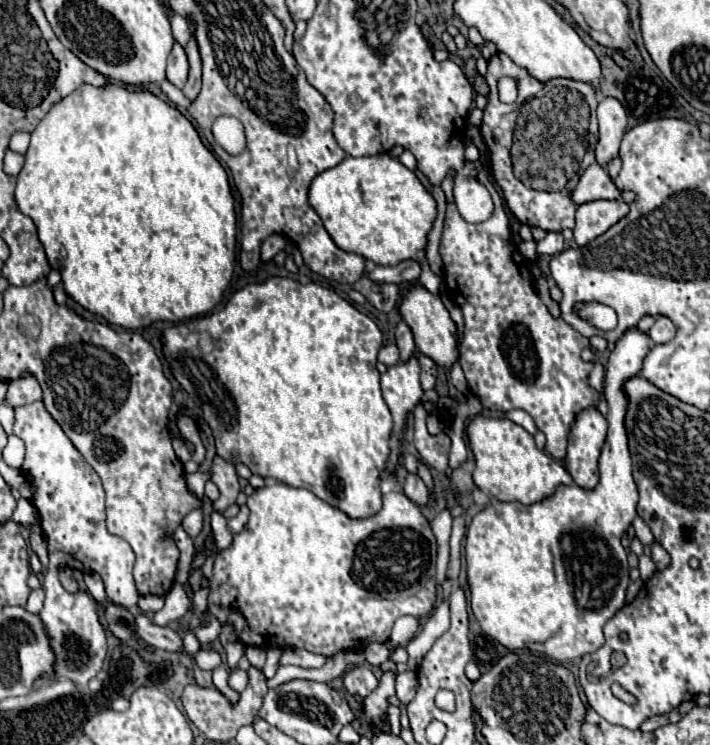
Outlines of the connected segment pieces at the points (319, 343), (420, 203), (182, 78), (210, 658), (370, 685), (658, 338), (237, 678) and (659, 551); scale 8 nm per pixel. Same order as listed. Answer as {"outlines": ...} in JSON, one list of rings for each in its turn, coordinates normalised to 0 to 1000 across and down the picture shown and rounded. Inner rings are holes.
{"outlines":[[[[382,372],[373,380],[356,380],[334,391],[314,417],[289,426],[289,428],[269,428],[263,434],[238,439],[230,447],[230,471],[241,490],[244,506],[255,514],[255,519],[269,530],[277,546],[283,546],[289,565],[300,576],[303,600],[306,608],[325,621],[345,621],[356,638],[379,640],[396,648],[404,648],[410,654],[427,654],[444,662],[449,670],[463,675],[466,681],[475,681],[494,697],[517,697],[537,686],[539,681],[539,664],[537,664],[537,635],[545,627],[548,619],[548,589],[554,579],[554,560],[548,557],[548,549],[537,533],[534,522],[534,498],[528,495],[531,487],[531,471],[537,466],[539,450],[534,439],[508,417],[503,417],[494,407],[480,401],[469,388],[452,385],[446,380],[424,383],[413,374],[396,374]]],[[[534,205],[525,211],[486,211],[475,224],[455,230],[441,240],[435,251],[435,272],[452,291],[461,313],[483,337],[511,342],[531,356],[562,356],[570,348],[582,348],[593,356],[593,380],[607,393],[618,393],[618,380],[624,379],[624,373],[607,364],[599,345],[601,315],[610,307],[615,291],[615,272],[610,262],[593,248],[587,235],[570,227],[562,213],[554,213],[545,205]]],[[[246,58],[238,79],[235,79],[235,106],[246,114],[246,117],[258,117],[263,109],[263,98],[266,98],[266,85],[263,85],[263,74],[258,68],[255,60]]],[[[280,871],[280,877],[275,879],[275,887],[283,898],[303,898],[311,893],[311,879],[303,871]]],[[[500,895],[486,903],[483,919],[494,933],[503,930],[508,936],[517,936],[523,928],[528,928],[534,922],[534,911],[525,906],[525,901],[520,895]]],[[[925,426],[923,436],[914,444],[914,452],[920,460],[939,460],[951,452],[951,436],[939,426]]],[[[339,882],[337,887],[337,898],[334,901],[323,901],[323,922],[334,930],[339,930],[348,919],[348,906],[345,906],[345,895],[351,895],[348,882]]],[[[920,729],[917,737],[920,737],[920,745],[917,745],[917,748],[920,748],[920,756],[925,758],[925,764],[928,764],[928,766],[939,764],[939,761],[945,758],[945,748],[942,748],[942,742],[939,742],[928,729]]]]}

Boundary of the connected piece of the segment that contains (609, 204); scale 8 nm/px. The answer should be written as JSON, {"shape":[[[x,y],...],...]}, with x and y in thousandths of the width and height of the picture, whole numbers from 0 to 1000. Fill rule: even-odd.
{"shape":[[[875,267],[866,270],[835,270],[813,278],[813,302],[807,307],[810,326],[824,332],[844,315],[849,315],[858,305],[863,305],[875,291],[886,286],[886,275]]]}

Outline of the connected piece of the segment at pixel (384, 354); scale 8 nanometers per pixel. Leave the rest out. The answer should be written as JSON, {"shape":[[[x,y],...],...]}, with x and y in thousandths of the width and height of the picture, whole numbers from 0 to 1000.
{"shape":[[[542,463],[542,466],[537,466],[537,471],[534,471],[534,485],[539,485],[542,490],[554,490],[554,487],[559,487],[562,485],[562,471],[559,471],[559,463]]]}

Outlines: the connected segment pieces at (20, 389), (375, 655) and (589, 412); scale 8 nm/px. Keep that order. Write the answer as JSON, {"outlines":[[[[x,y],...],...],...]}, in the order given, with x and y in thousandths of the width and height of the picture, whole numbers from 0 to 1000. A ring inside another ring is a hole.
{"outlines":[[[[32,506],[32,509],[21,509],[13,514],[4,544],[13,544],[21,549],[21,546],[41,544],[49,538],[58,538],[58,519],[46,506]]],[[[523,863],[517,871],[514,871],[514,885],[523,890],[523,893],[537,893],[542,890],[548,882],[548,868],[542,863]]],[[[830,546],[813,557],[804,579],[796,613],[796,630],[821,656],[835,656],[844,648],[844,611],[855,587],[855,565]]]]}

